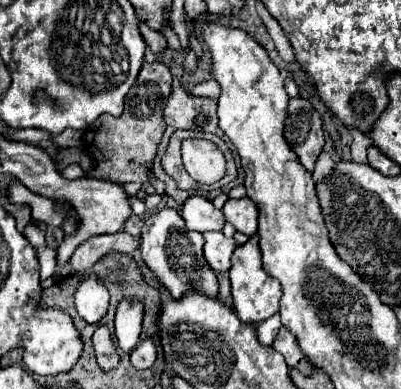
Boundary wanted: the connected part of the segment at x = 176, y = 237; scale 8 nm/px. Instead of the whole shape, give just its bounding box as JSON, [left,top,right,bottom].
[141,209,205,299]

